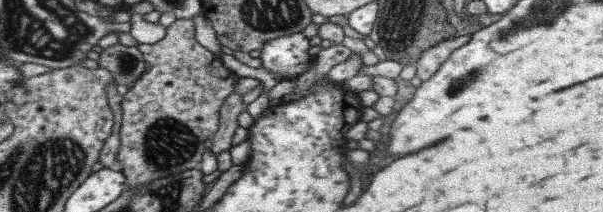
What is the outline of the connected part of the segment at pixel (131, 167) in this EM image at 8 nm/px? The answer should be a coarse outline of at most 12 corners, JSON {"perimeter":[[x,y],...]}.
{"perimeter":[[176,19],[138,44],[126,188],[198,168],[238,76]]}

